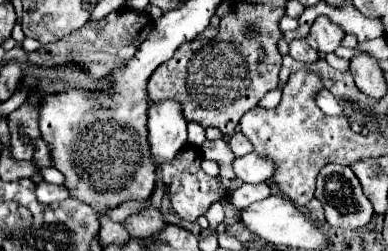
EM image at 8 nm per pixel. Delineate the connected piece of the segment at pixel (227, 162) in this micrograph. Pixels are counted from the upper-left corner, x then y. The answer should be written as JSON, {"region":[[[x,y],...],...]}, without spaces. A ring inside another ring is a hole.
{"region":[[[219,139],[219,141],[205,141],[201,145],[201,153],[205,159],[213,159],[219,163],[221,167],[221,179],[235,179],[235,173],[233,173],[233,161],[235,161],[235,155],[233,151],[229,149],[227,141]]]}

